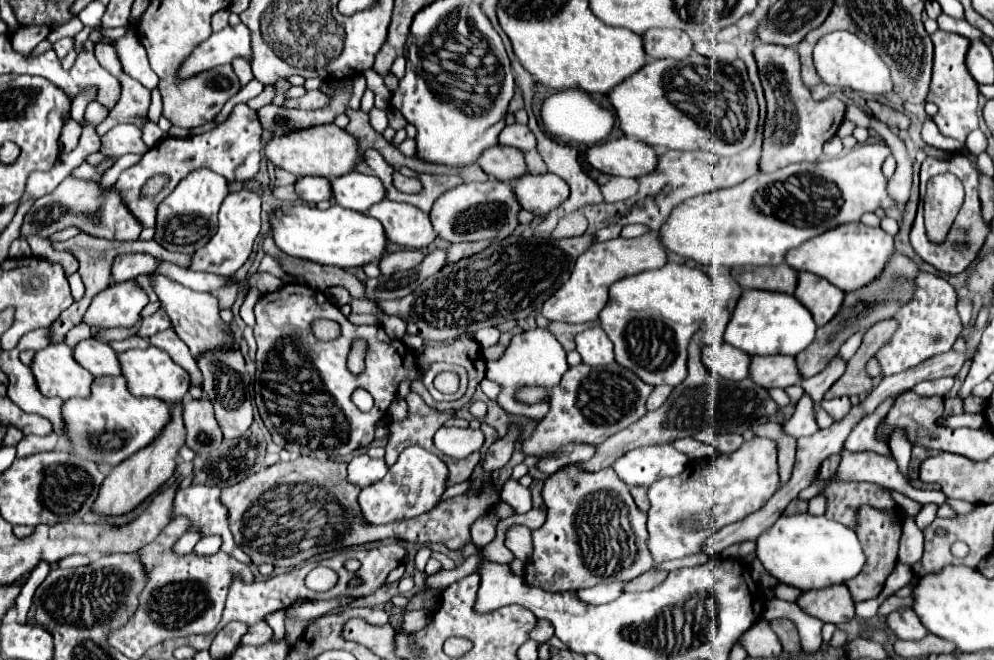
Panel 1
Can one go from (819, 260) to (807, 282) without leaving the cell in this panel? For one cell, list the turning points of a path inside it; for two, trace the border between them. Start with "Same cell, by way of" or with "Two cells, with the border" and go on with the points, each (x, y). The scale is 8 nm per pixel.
Two cells, with the border (797, 272), (807, 271), (814, 273), (814, 275), (827, 279), (832, 285), (845, 292)

